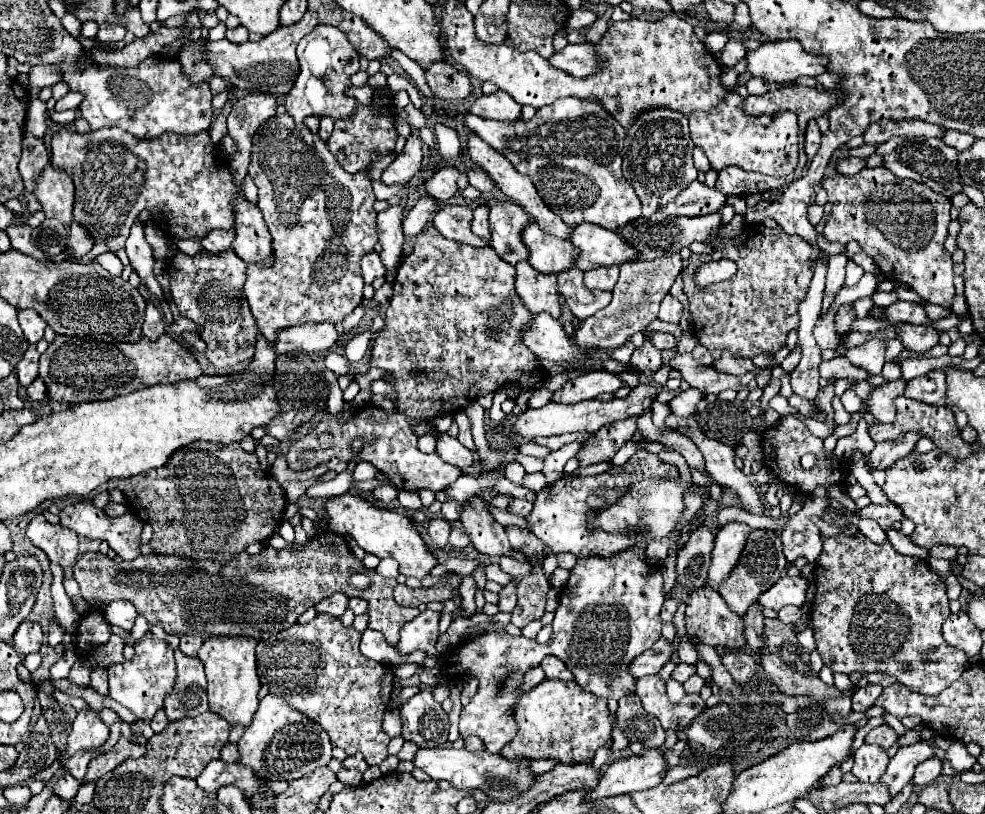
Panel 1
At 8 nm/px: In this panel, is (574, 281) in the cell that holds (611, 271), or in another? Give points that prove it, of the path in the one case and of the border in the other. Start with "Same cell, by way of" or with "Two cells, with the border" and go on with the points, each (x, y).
Two cells, with the border (585, 273), (584, 282), (586, 283), (586, 286), (589, 289), (598, 289), (606, 292), (611, 292)

